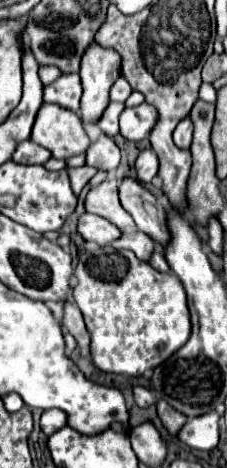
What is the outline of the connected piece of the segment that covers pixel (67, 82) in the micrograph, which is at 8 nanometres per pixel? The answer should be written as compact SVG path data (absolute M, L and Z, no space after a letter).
M62 74L56 82L44 88L44 102L58 104L72 112L80 108L80 96L82 96L82 86L78 74Z

